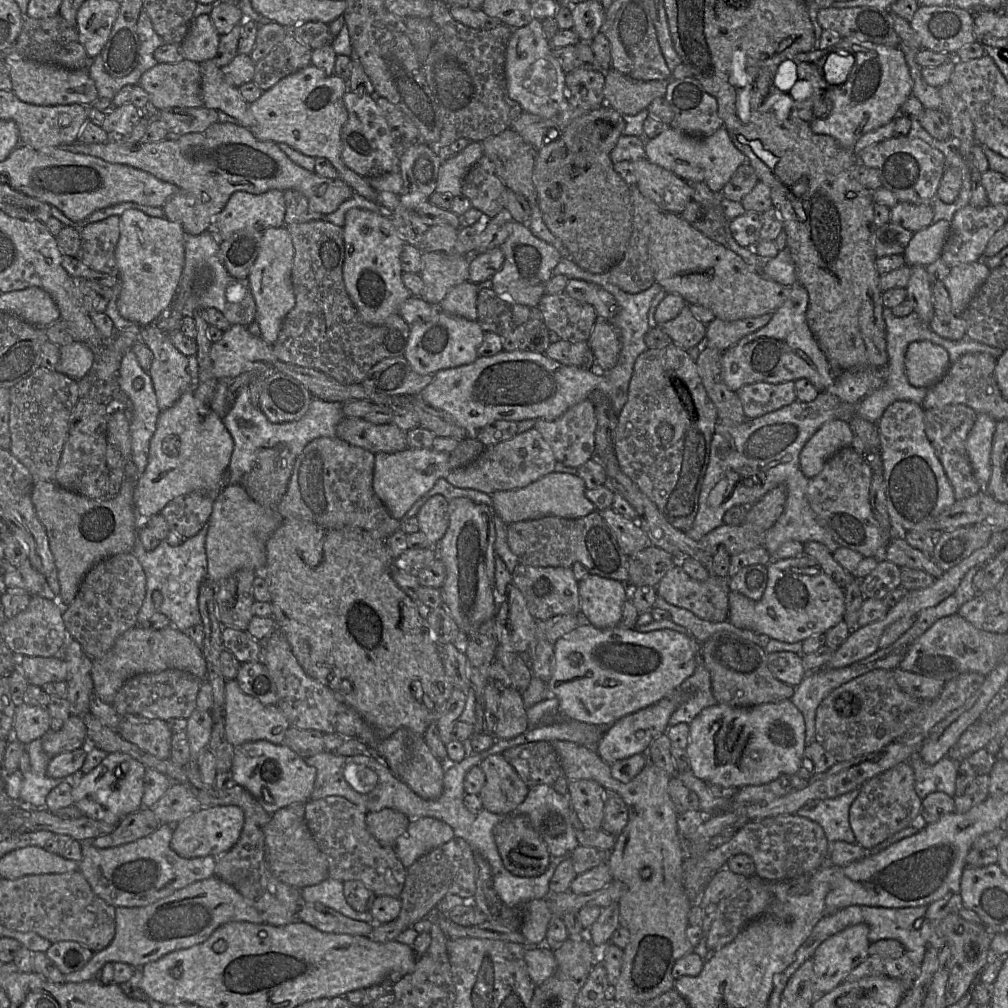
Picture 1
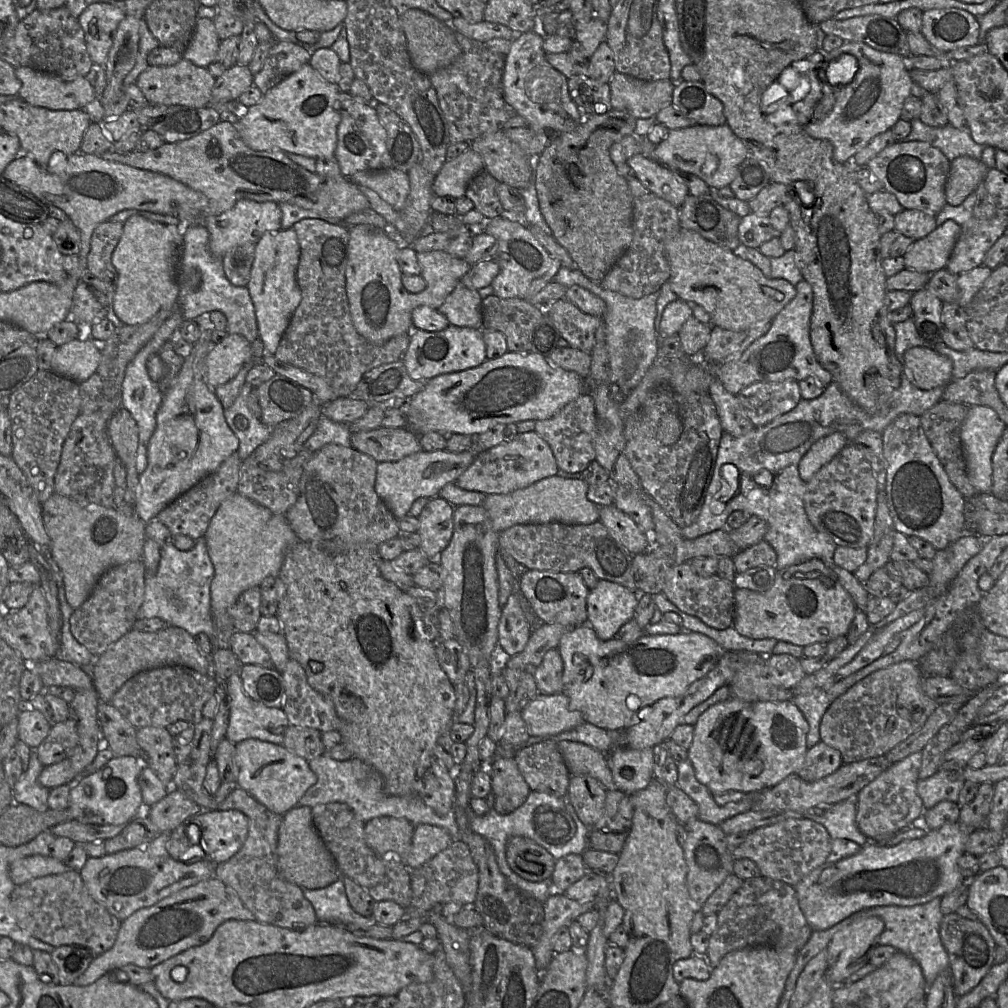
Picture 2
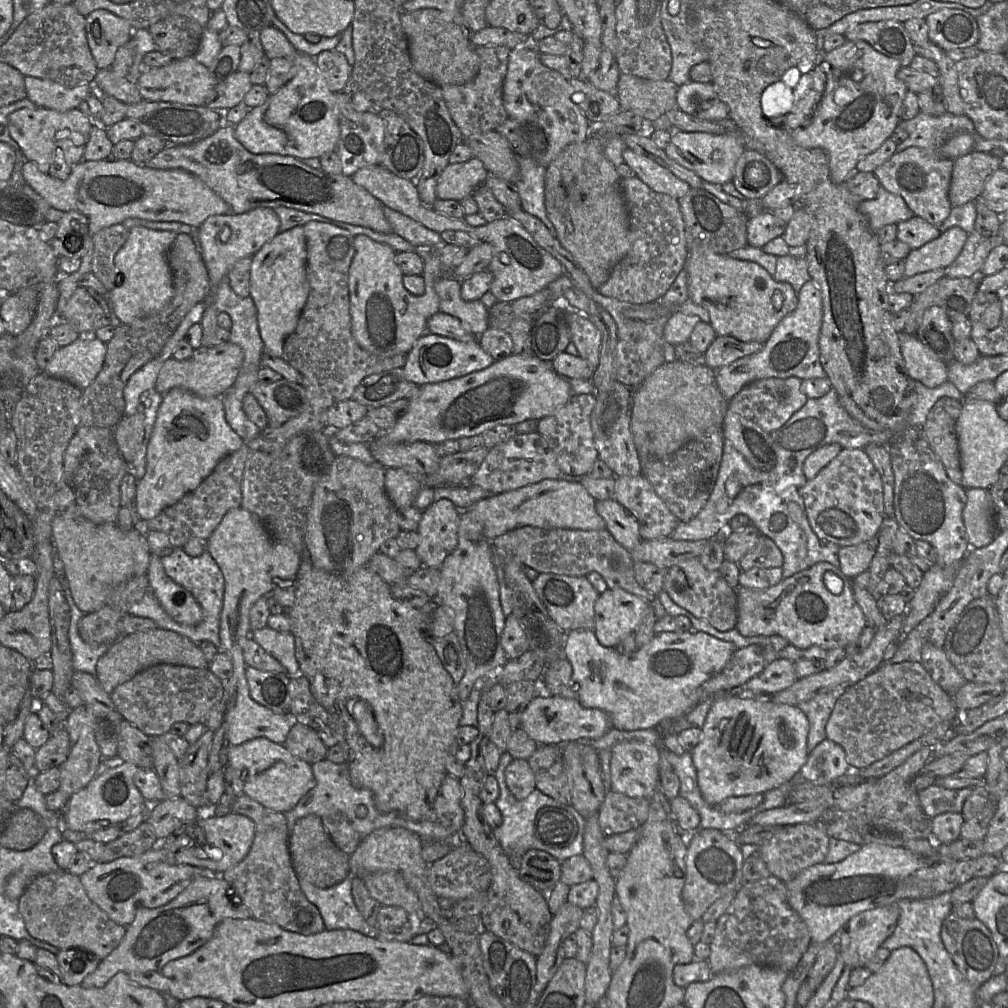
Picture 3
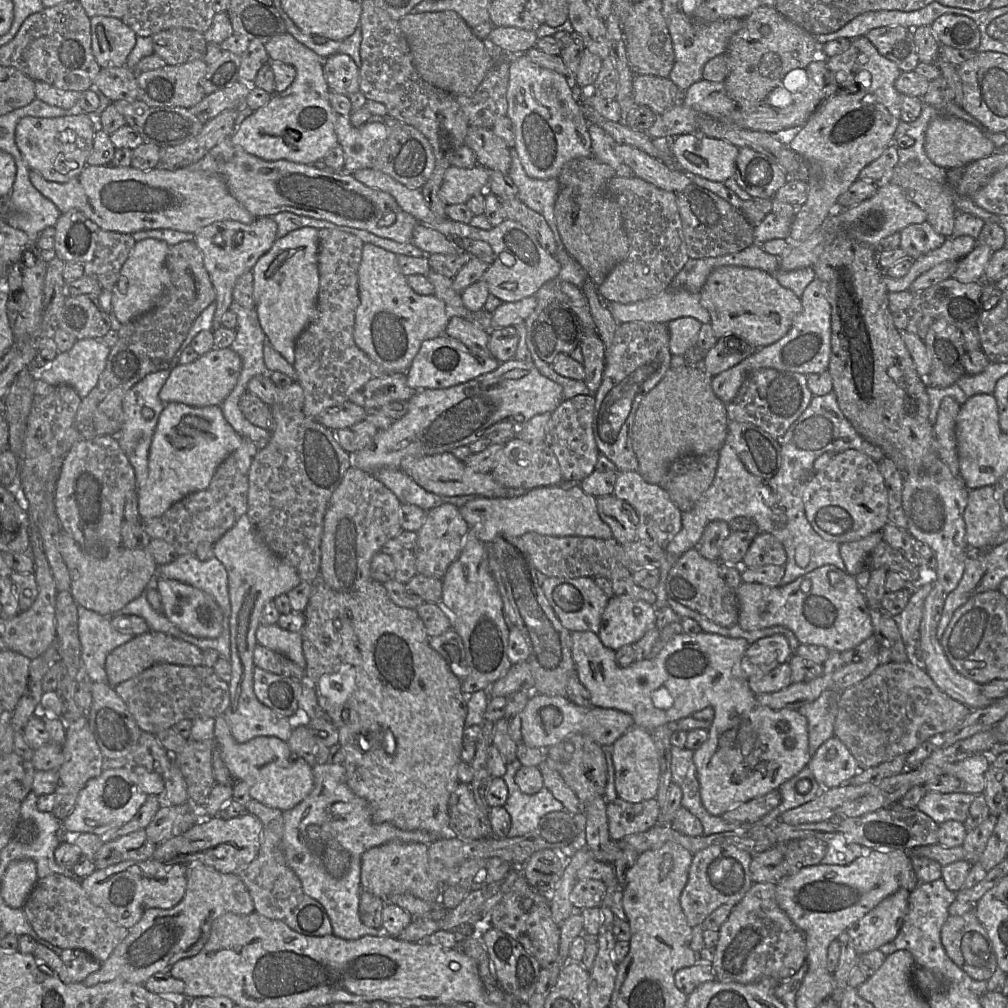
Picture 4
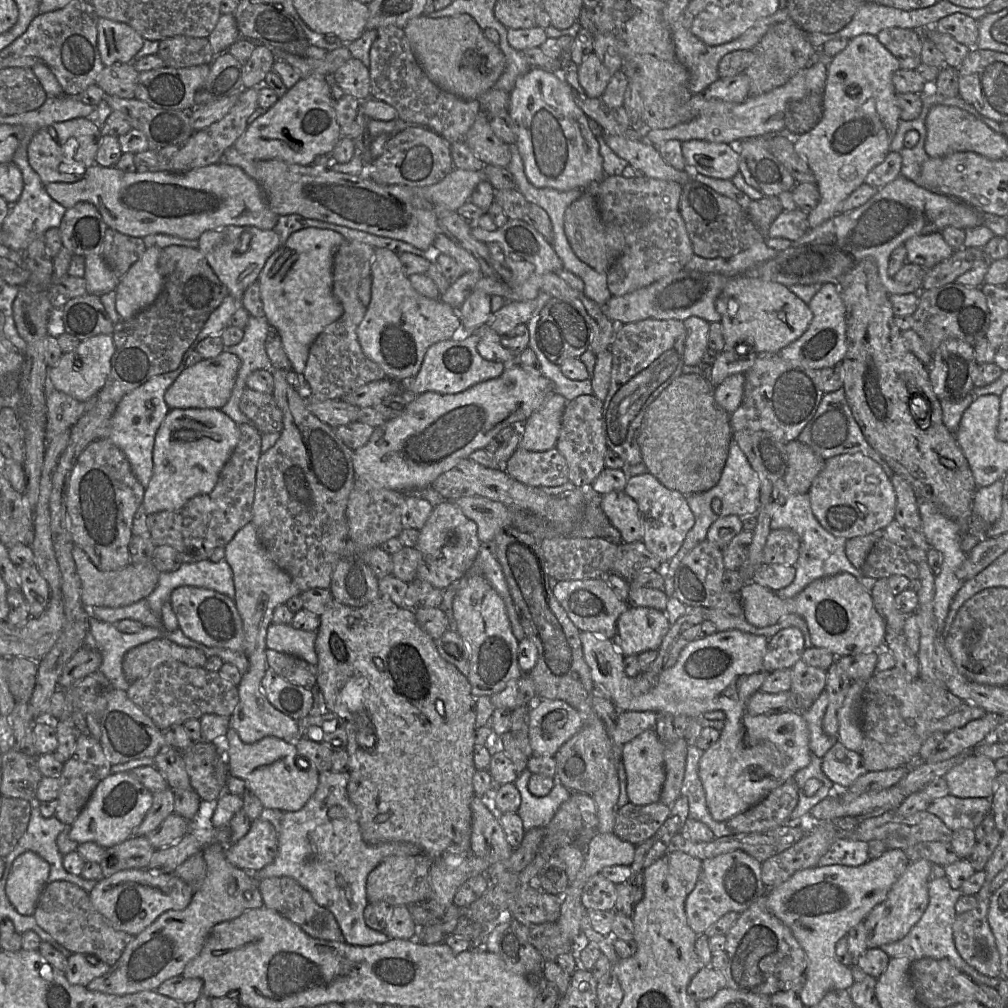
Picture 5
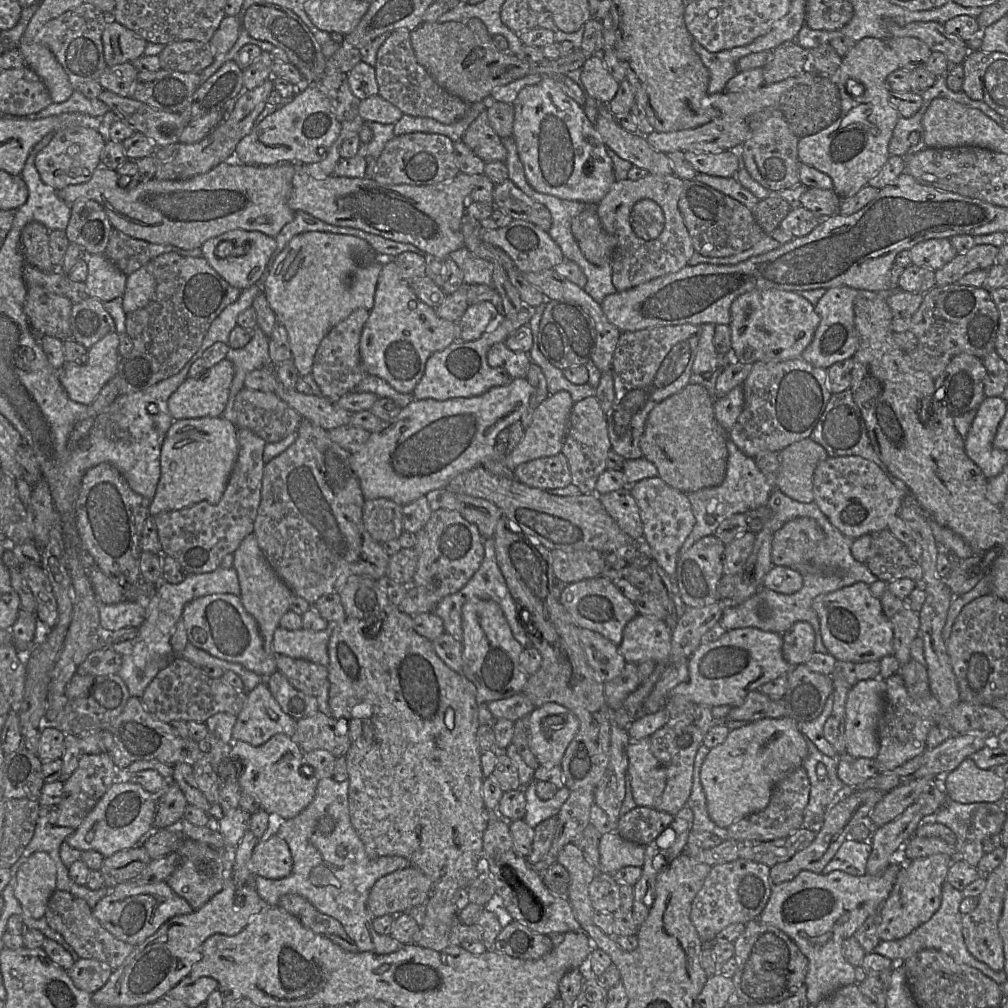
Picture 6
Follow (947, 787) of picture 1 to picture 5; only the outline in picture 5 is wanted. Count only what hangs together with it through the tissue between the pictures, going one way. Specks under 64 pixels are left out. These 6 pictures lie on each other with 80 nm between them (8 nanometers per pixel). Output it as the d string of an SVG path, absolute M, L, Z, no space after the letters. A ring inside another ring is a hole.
M953 795L933 800L927 812L938 817L952 831L974 830L991 813L988 798L959 798Z

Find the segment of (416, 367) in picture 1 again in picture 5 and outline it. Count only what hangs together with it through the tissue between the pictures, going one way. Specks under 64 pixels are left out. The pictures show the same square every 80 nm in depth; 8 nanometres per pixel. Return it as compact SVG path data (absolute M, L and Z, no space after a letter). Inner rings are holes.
M459 333L450 340L444 340L431 345L423 358L419 372L406 383L404 388L419 395L425 392L440 394L456 394L490 379L502 375L505 365L501 362L485 360L477 350L479 336L475 333Z

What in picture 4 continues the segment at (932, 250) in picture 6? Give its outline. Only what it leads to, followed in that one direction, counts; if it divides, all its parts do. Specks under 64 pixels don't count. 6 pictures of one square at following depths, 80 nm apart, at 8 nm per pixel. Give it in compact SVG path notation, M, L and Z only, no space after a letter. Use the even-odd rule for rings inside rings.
M928 223L912 224L900 231L900 247L908 258L915 260L932 250L939 248L947 239Z

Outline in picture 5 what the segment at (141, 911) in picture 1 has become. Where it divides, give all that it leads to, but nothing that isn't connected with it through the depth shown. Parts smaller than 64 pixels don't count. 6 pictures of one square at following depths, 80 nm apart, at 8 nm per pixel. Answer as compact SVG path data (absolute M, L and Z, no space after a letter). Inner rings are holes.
M214 841L204 848L206 877L193 891L189 905L183 910L162 913L145 930L134 936L109 971L86 986L89 990L118 996L156 991L165 980L182 976L186 964L200 954L216 924L235 919L245 911L264 907L257 881L251 872L237 868L227 860L226 846Z

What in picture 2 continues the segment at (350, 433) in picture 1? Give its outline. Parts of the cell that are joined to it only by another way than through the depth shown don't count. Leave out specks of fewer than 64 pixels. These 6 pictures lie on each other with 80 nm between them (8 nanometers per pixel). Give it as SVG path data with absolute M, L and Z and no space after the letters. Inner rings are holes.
M380 427L368 431L351 433L351 447L372 457L377 463L396 462L404 457L422 451L419 438L405 428Z

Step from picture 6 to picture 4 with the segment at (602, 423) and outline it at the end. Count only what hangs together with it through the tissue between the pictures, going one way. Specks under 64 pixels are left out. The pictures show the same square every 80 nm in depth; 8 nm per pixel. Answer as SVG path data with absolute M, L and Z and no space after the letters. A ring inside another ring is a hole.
M593 394L576 395L563 400L550 415L545 428L545 443L554 452L563 479L581 482L595 470L599 455L593 432L595 403Z

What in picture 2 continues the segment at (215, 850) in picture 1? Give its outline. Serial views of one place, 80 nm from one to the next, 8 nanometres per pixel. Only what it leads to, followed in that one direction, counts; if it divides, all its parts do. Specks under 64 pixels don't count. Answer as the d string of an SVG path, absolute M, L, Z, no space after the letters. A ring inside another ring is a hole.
M202 810L169 833L166 849L172 858L184 863L208 861L216 865L239 851L247 838L248 827L248 817L239 810Z

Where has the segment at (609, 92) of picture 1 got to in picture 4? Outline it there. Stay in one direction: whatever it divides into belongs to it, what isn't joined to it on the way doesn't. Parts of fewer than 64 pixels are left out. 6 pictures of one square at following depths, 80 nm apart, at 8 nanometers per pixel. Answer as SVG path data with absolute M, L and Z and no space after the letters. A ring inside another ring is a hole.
M637 75L633 79L633 97L638 106L646 106L661 115L681 102L681 91L669 78Z

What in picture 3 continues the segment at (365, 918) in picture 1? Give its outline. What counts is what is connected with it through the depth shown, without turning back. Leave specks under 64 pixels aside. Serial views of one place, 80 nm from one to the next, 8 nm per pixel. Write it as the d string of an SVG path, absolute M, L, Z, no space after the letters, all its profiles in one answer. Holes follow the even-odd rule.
M350 873L345 880L329 888L318 888L304 879L299 882L306 898L318 908L327 930L348 929L377 938L379 929L370 926L355 905L353 877Z

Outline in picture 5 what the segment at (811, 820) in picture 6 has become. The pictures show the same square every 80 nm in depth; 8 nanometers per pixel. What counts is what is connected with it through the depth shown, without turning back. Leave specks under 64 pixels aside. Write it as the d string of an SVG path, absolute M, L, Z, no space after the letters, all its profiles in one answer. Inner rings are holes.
M811 752L811 762L800 769L792 777L798 790L798 804L792 812L789 821L795 825L807 824L812 820L810 810L818 802L830 796L830 790L835 785L823 773L822 758Z

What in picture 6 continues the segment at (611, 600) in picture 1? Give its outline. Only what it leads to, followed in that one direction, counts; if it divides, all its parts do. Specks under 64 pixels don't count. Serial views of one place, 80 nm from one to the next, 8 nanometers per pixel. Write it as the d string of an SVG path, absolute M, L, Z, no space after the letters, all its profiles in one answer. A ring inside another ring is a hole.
M638 614L624 627L618 649L627 662L666 662L671 650L671 632L664 620Z

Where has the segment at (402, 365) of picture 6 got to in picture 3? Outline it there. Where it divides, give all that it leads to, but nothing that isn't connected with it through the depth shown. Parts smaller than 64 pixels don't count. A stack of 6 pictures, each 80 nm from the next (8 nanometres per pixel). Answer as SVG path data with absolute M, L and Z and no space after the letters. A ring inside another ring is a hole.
M366 235L354 236L355 255L349 268L349 296L352 335L358 345L364 350L380 356L393 357L398 354L407 355L415 342L427 330L428 319L439 312L440 299L435 291L436 281L448 276L449 273L442 267L440 260L432 253L432 249L418 249L424 268L422 277L425 283L425 292L420 296L411 294L403 285L403 273L396 264L396 253L389 245L376 242Z

